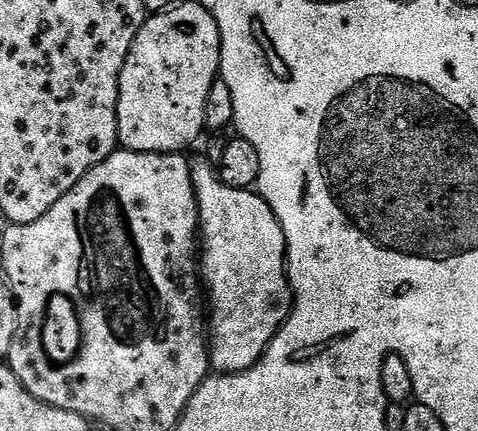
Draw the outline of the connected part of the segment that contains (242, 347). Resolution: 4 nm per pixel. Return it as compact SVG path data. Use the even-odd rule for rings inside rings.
M204 155L189 158L190 174L198 200L200 226L200 277L208 294L210 367L215 374L243 373L255 365L290 317L294 290L286 272L284 231L266 200L248 189L233 189L218 179L215 166Z

